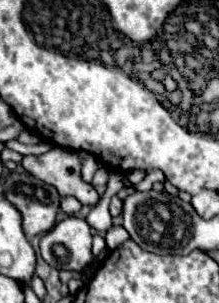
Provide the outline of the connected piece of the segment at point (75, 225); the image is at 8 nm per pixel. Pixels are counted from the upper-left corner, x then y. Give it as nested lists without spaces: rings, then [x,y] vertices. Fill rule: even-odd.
[[[77,216],[61,220],[43,234],[41,256],[57,270],[83,270],[93,260],[91,226]]]

